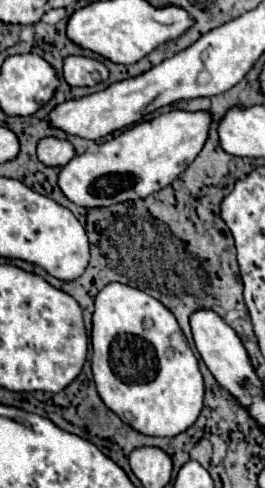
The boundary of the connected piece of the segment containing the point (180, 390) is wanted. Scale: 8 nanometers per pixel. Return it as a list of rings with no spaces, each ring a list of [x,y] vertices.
[[[108,284],[94,301],[92,315],[92,374],[102,402],[128,426],[146,436],[178,436],[198,418],[204,400],[204,382],[198,360],[176,318],[156,298],[126,284]]]

